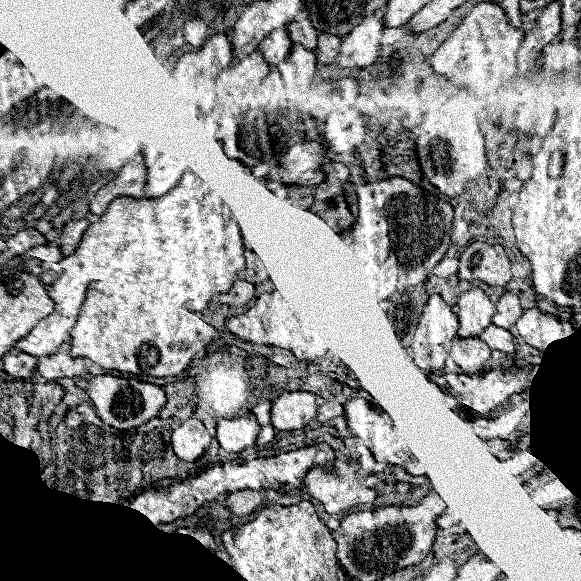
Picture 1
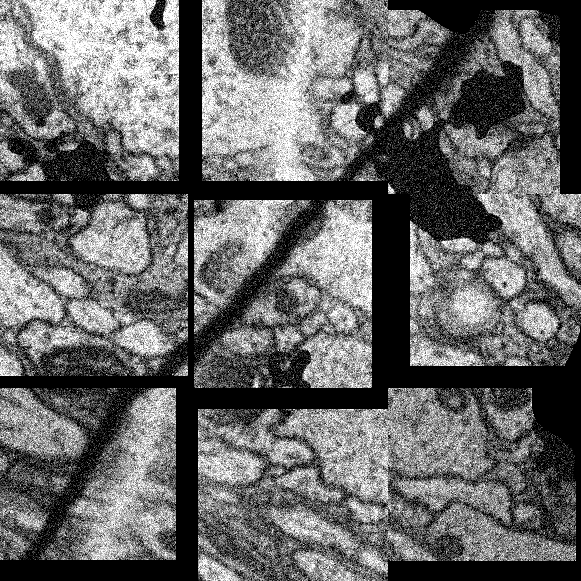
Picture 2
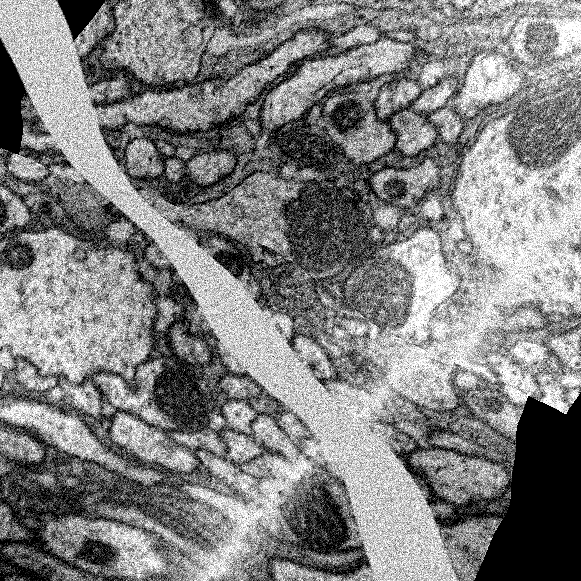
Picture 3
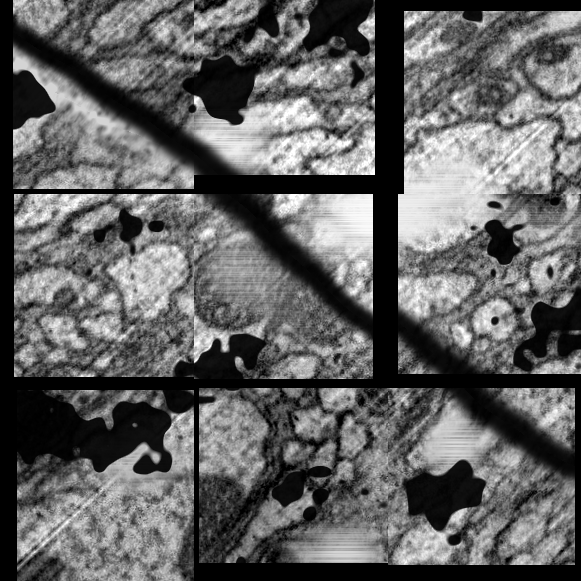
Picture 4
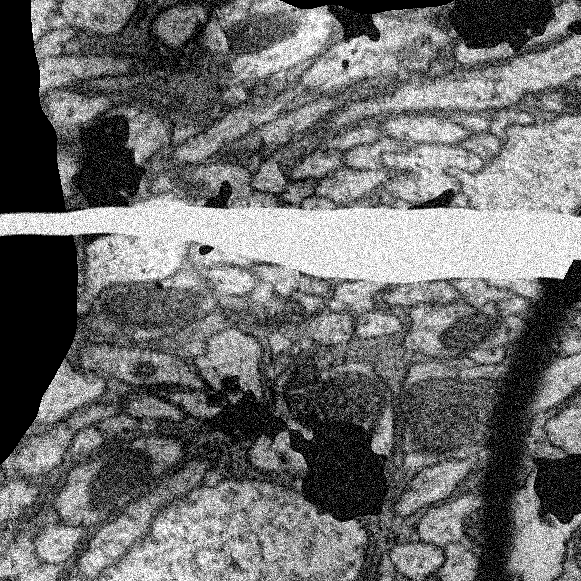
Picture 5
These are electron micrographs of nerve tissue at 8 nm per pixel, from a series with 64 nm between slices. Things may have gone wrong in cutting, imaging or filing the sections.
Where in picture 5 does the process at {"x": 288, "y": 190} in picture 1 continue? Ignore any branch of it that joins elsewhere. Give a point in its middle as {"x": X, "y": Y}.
{"x": 475, "y": 294}

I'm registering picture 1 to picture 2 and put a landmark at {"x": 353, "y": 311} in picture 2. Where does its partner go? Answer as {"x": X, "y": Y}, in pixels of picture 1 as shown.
{"x": 240, "y": 307}

